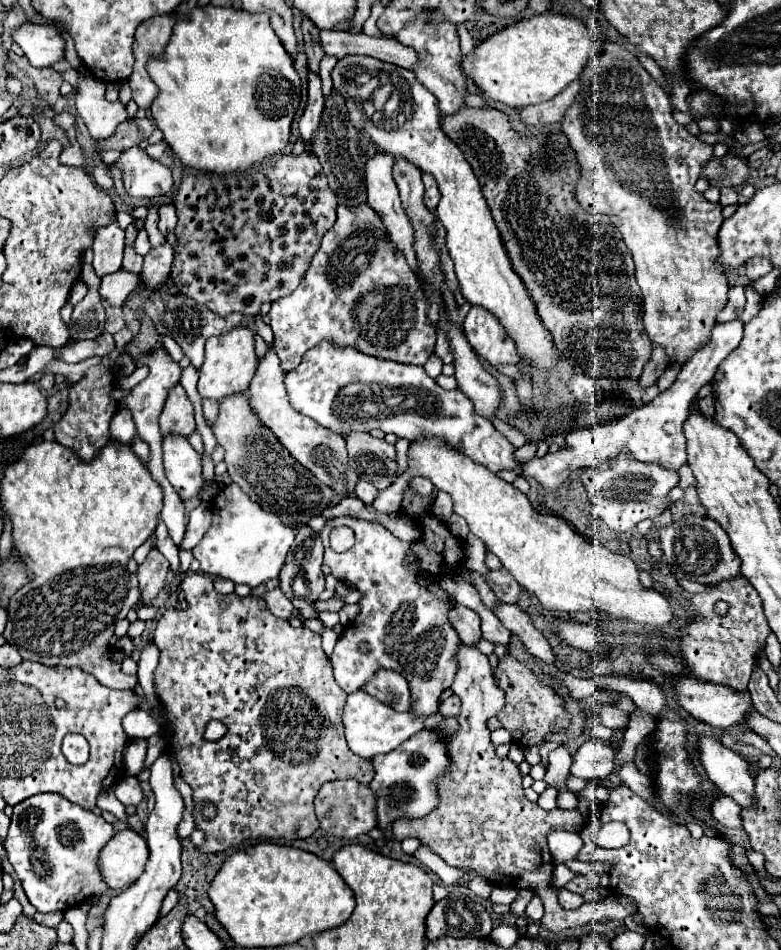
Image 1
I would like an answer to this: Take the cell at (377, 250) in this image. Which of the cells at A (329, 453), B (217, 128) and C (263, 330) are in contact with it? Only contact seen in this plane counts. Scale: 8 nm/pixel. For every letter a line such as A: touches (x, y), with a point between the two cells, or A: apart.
A: touches (279, 362)
B: apart
C: touches (272, 334)

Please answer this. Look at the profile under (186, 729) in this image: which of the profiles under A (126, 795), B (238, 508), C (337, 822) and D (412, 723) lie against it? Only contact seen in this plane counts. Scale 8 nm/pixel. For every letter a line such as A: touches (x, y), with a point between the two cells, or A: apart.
A: apart
B: touches (205, 574)
C: touches (320, 788)
D: touches (344, 735)

